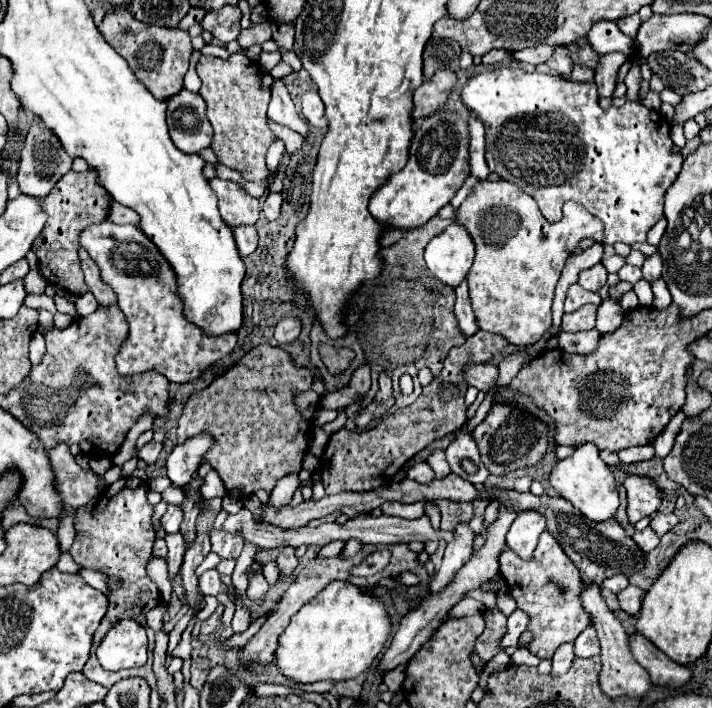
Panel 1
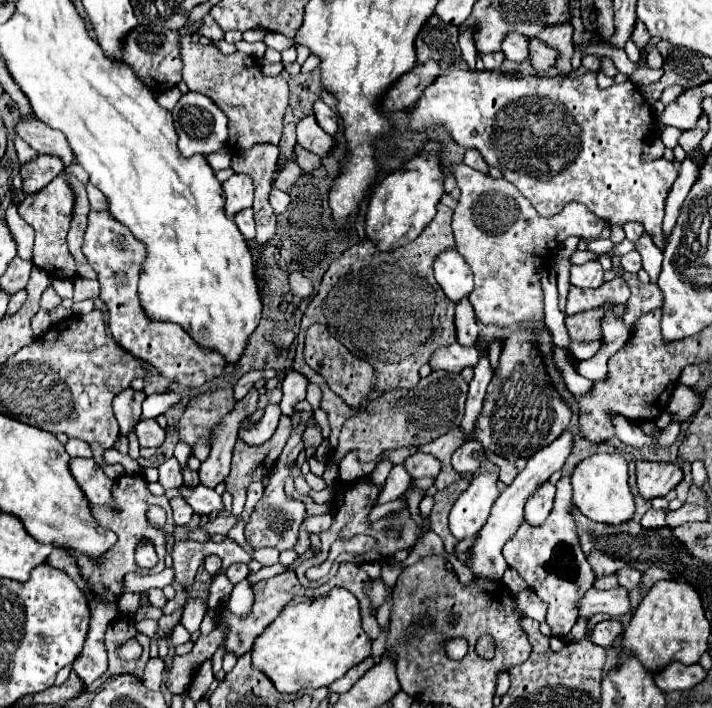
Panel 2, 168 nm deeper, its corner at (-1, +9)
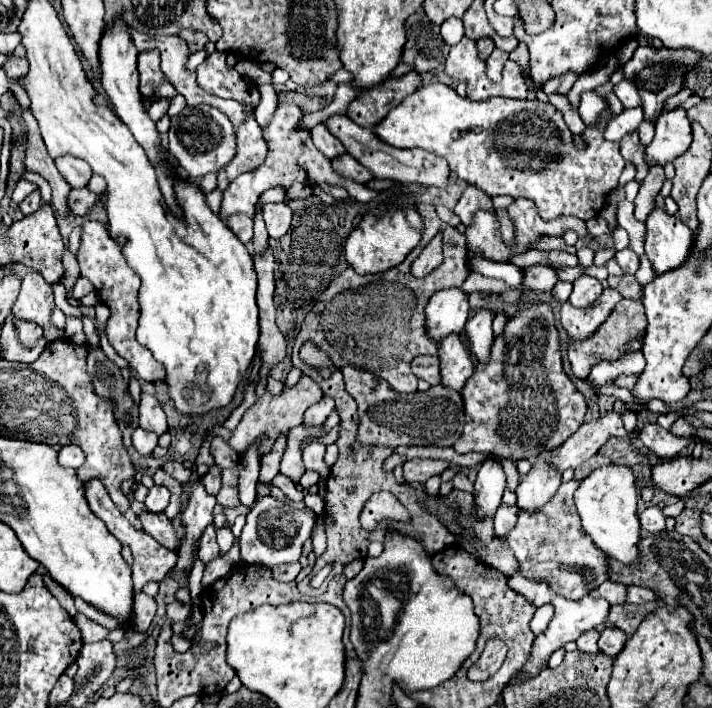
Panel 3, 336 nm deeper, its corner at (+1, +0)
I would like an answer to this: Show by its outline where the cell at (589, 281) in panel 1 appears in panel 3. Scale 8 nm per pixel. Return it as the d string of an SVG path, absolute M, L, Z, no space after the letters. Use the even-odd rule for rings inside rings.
M580 276L578 280L574 280L574 290L568 298L568 302L576 308L586 308L590 304L594 304L602 294L602 284L596 278L590 276Z

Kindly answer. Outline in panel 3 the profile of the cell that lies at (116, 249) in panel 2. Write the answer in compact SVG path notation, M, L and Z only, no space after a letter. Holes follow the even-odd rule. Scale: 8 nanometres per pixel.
M96 220L84 222L82 244L80 244L76 258L80 264L80 276L88 278L94 284L96 294L110 308L110 320L106 326L106 334L108 334L112 348L130 362L130 366L136 370L138 378L142 378L146 382L164 380L166 372L162 370L162 366L154 360L154 356L148 352L148 348L144 348L136 340L136 328L138 328L138 318L140 318L140 304L138 304L140 276L126 264L122 248L112 240L108 228L102 222L96 222Z

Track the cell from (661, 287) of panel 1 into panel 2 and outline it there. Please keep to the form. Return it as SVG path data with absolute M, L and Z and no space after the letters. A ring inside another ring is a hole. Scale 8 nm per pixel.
M644 233L636 241L636 251L640 251L640 255L642 255L644 271L650 275L650 283L656 283L660 277L660 269L662 269L662 249L658 249L652 243L652 239Z

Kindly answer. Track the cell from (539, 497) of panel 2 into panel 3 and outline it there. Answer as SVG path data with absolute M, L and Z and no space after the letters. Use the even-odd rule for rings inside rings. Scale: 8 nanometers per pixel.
M540 452L530 472L518 484L516 496L520 508L534 512L534 508L546 504L546 500L550 500L550 496L554 496L554 492L562 484L562 472L558 472L556 464L550 462L552 456L554 452Z

